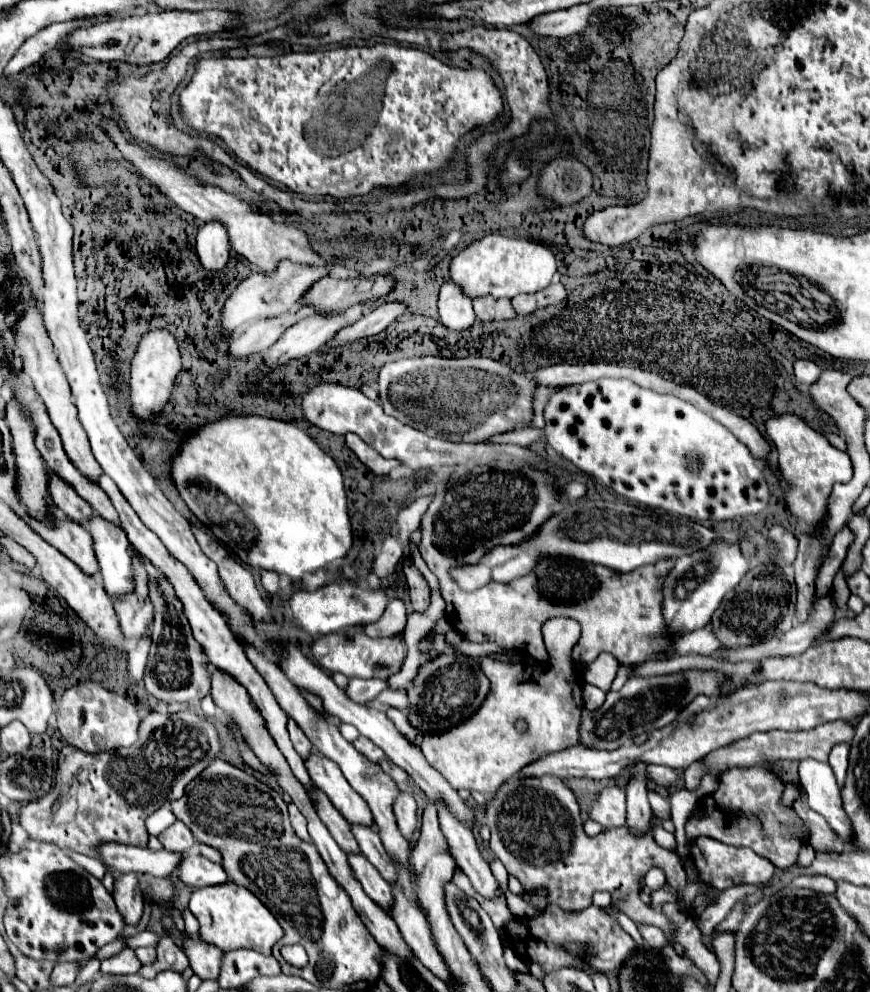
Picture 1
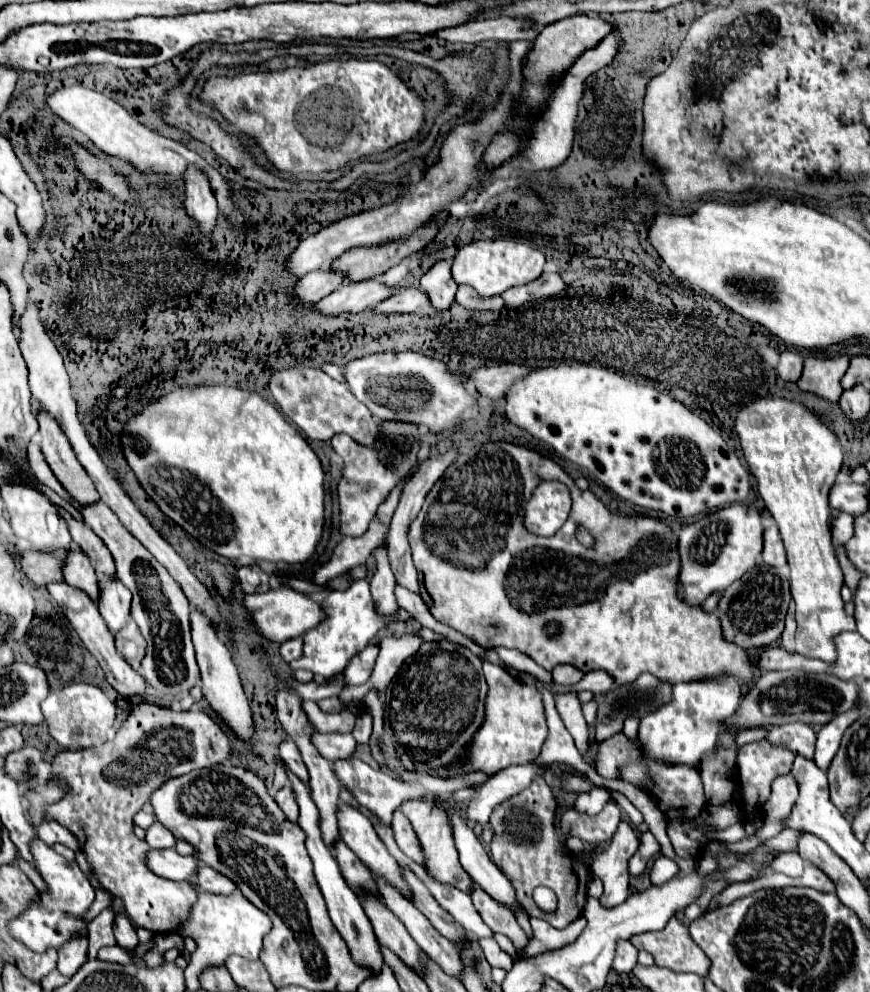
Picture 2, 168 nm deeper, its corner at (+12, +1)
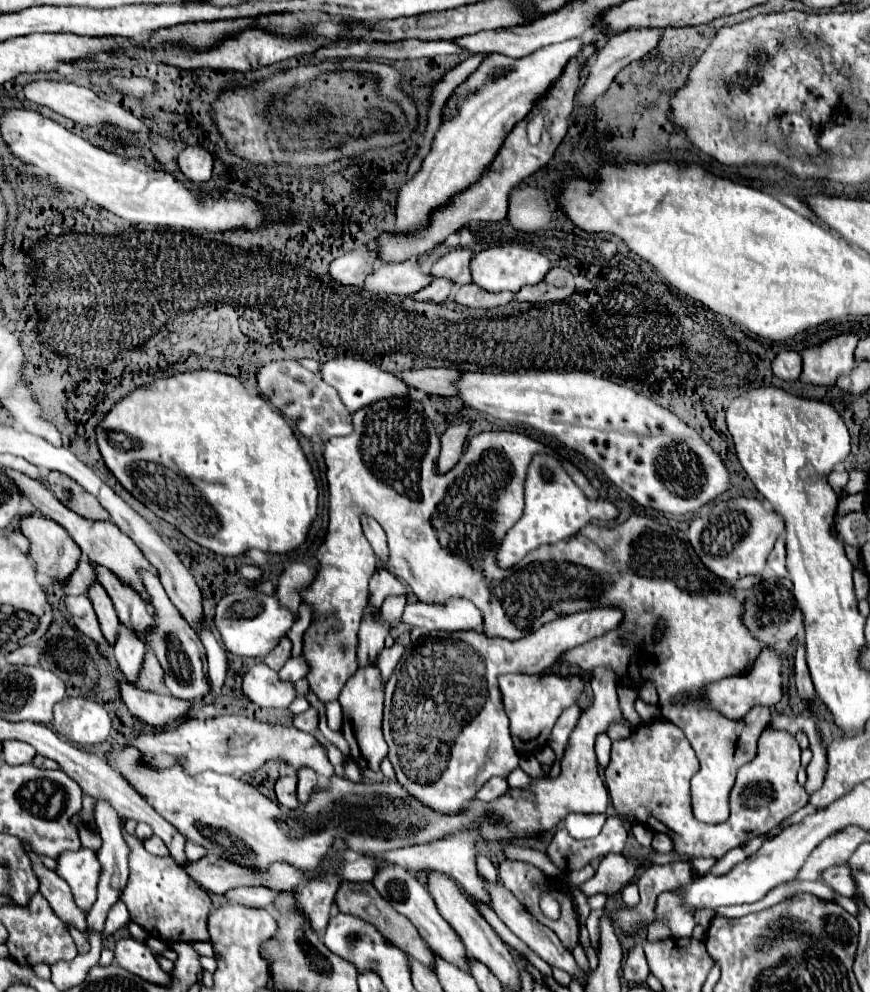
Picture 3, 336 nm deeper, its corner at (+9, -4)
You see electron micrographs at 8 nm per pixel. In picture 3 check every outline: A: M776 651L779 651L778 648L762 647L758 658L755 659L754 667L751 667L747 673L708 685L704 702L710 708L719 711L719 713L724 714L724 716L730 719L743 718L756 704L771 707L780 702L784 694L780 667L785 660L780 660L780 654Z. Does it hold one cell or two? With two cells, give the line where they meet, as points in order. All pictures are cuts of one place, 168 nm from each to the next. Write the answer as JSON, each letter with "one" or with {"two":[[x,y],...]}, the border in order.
{"A":"one"}

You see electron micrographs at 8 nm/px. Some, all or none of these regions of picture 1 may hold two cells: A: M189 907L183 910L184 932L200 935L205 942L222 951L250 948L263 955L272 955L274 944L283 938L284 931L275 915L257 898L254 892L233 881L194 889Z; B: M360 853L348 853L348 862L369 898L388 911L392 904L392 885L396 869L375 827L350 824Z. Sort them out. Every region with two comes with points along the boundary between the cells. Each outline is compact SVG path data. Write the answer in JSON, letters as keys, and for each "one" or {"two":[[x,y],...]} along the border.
{"A":{"two":[[188,908],[198,921],[200,934]]},"B":{"two":[[360,853],[368,859],[391,885]]}}

